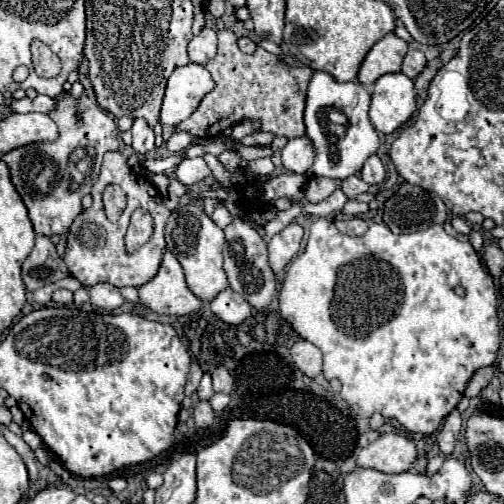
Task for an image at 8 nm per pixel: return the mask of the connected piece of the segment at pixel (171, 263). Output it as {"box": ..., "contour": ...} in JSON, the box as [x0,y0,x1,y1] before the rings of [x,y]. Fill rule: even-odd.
{"box":[139,251,201,315],"contour":[[[165,251],[159,273],[139,287],[139,299],[161,315],[189,315],[201,307],[201,299],[187,287],[183,267],[171,251]]]}

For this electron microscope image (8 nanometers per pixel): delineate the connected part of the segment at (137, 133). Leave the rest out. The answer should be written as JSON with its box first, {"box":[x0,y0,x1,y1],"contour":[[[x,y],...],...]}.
{"box":[133,119,155,155],"contour":[[[135,119],[133,127],[133,149],[139,155],[147,155],[149,151],[153,151],[155,147],[155,137],[153,137],[153,129],[145,123],[145,119]]]}

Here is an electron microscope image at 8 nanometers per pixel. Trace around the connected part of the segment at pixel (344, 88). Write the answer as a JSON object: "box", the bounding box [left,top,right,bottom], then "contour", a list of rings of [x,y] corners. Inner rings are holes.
{"box":[305,71,379,181],"contour":[[[313,71],[305,97],[305,127],[307,127],[307,137],[311,139],[311,145],[315,149],[315,163],[309,169],[311,175],[343,181],[361,171],[365,159],[379,149],[379,135],[373,129],[367,115],[369,105],[371,105],[371,95],[361,83],[357,81],[339,83],[325,71]],[[331,111],[343,113],[347,121],[343,125],[331,123],[329,119]]]}

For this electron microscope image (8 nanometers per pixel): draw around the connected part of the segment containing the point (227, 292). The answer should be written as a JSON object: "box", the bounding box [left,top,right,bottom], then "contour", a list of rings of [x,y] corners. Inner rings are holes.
{"box":[211,289,251,325],"contour":[[[223,289],[213,301],[211,301],[211,311],[225,323],[229,325],[239,325],[251,315],[251,305],[247,299],[233,289]]]}

